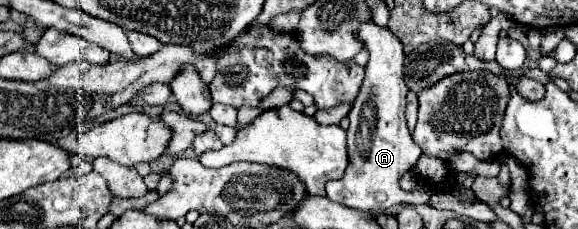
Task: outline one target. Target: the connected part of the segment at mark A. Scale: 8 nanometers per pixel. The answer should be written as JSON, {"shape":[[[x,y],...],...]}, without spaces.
{"shape":[[[372,19],[360,23],[360,41],[370,53],[366,65],[366,77],[362,81],[360,93],[348,113],[348,155],[350,165],[340,181],[326,183],[326,197],[340,205],[360,209],[360,211],[386,211],[394,205],[421,205],[428,203],[430,195],[415,189],[402,191],[400,179],[410,171],[422,151],[412,143],[410,131],[406,127],[404,109],[408,87],[404,83],[404,49],[400,39],[388,29],[376,25]]]}

